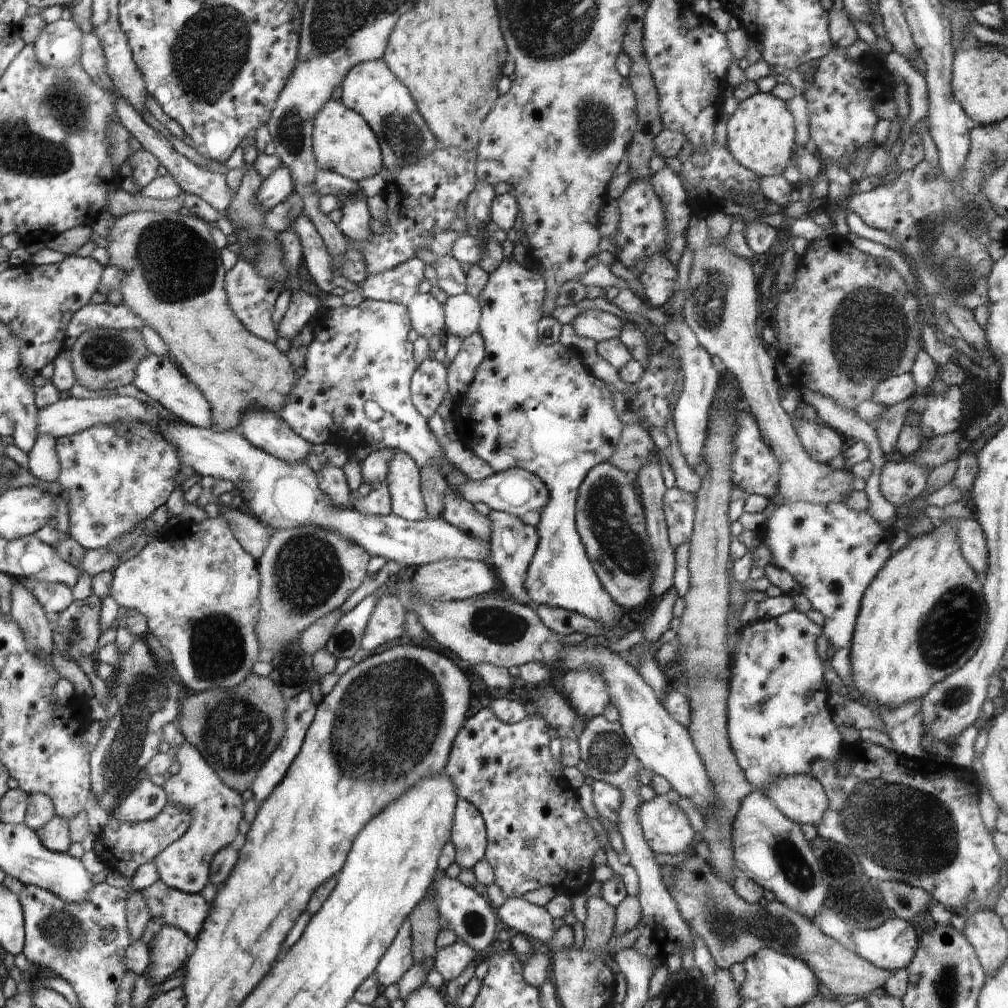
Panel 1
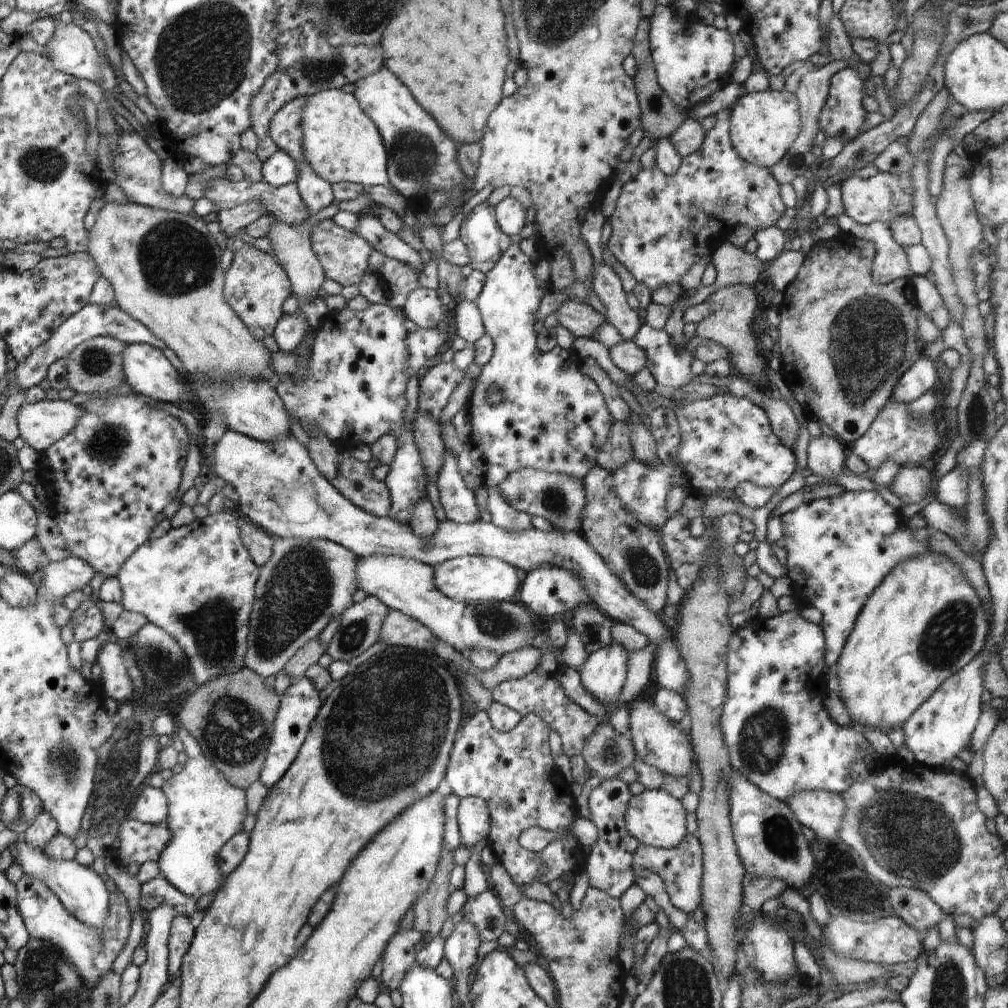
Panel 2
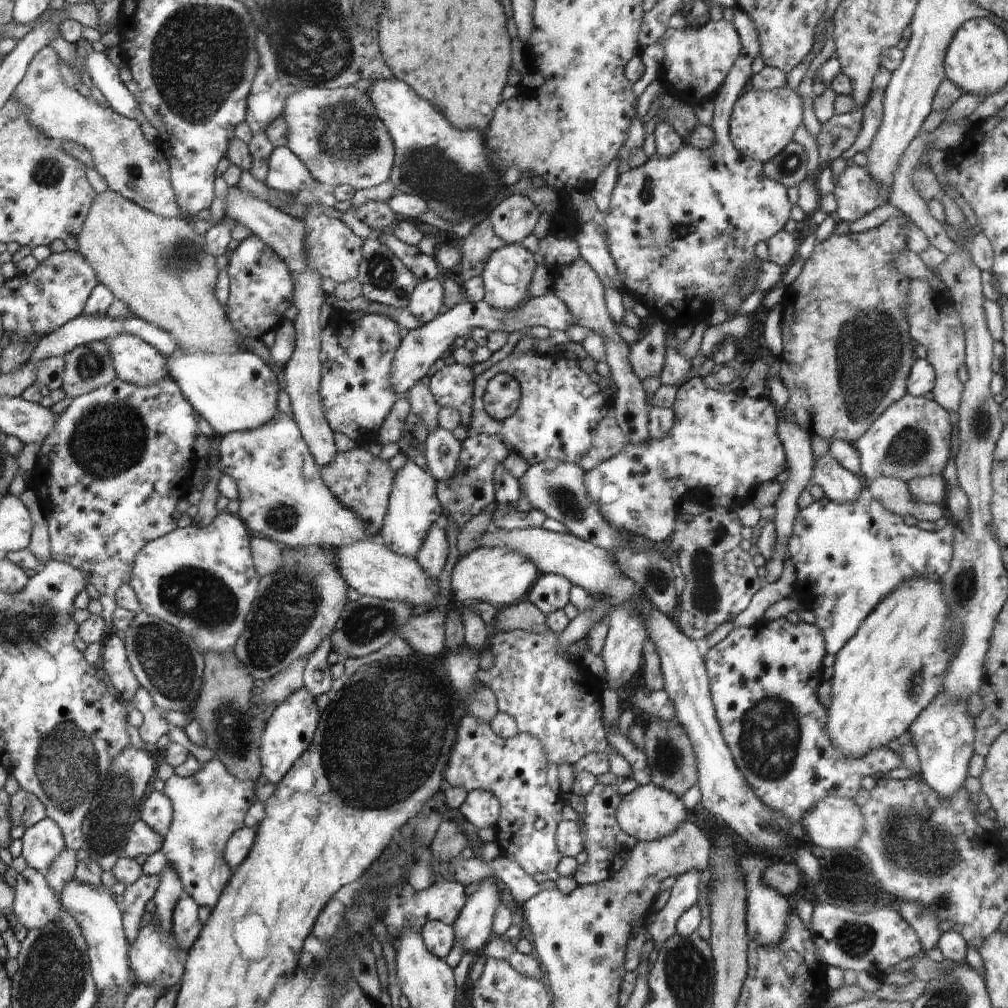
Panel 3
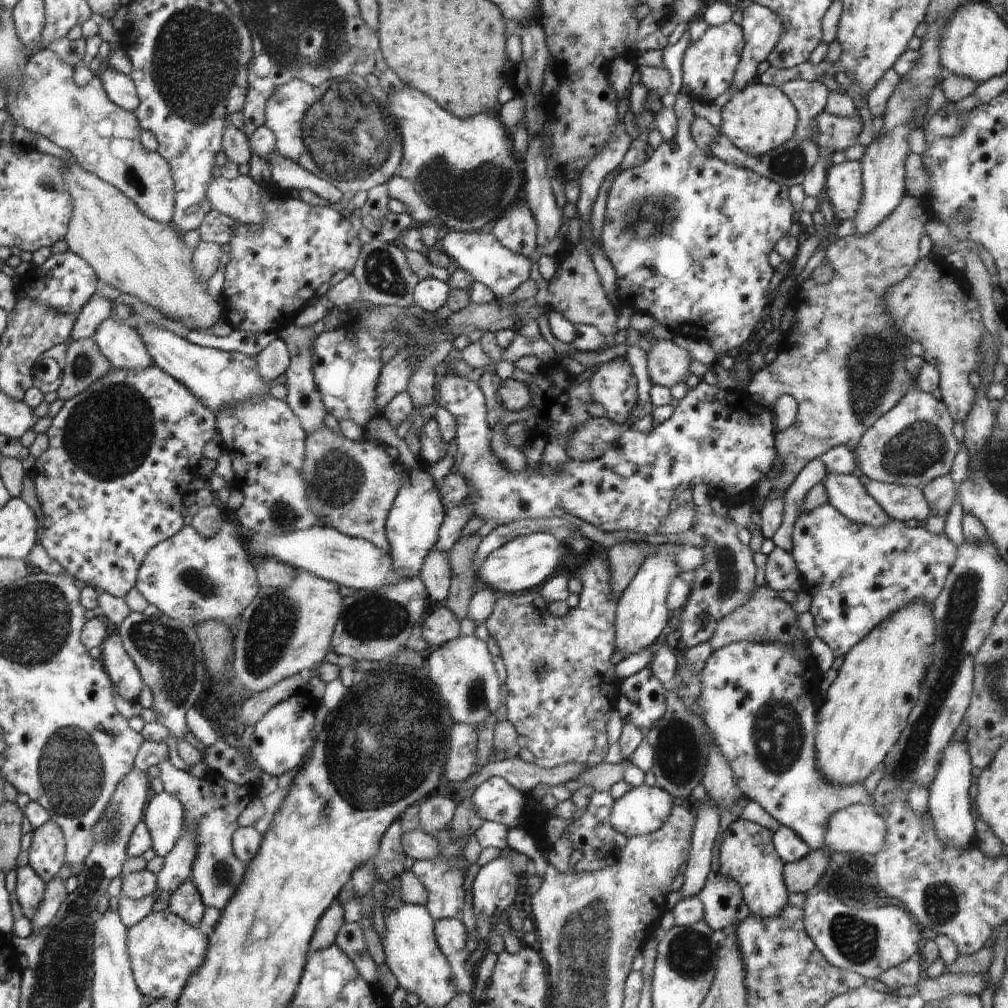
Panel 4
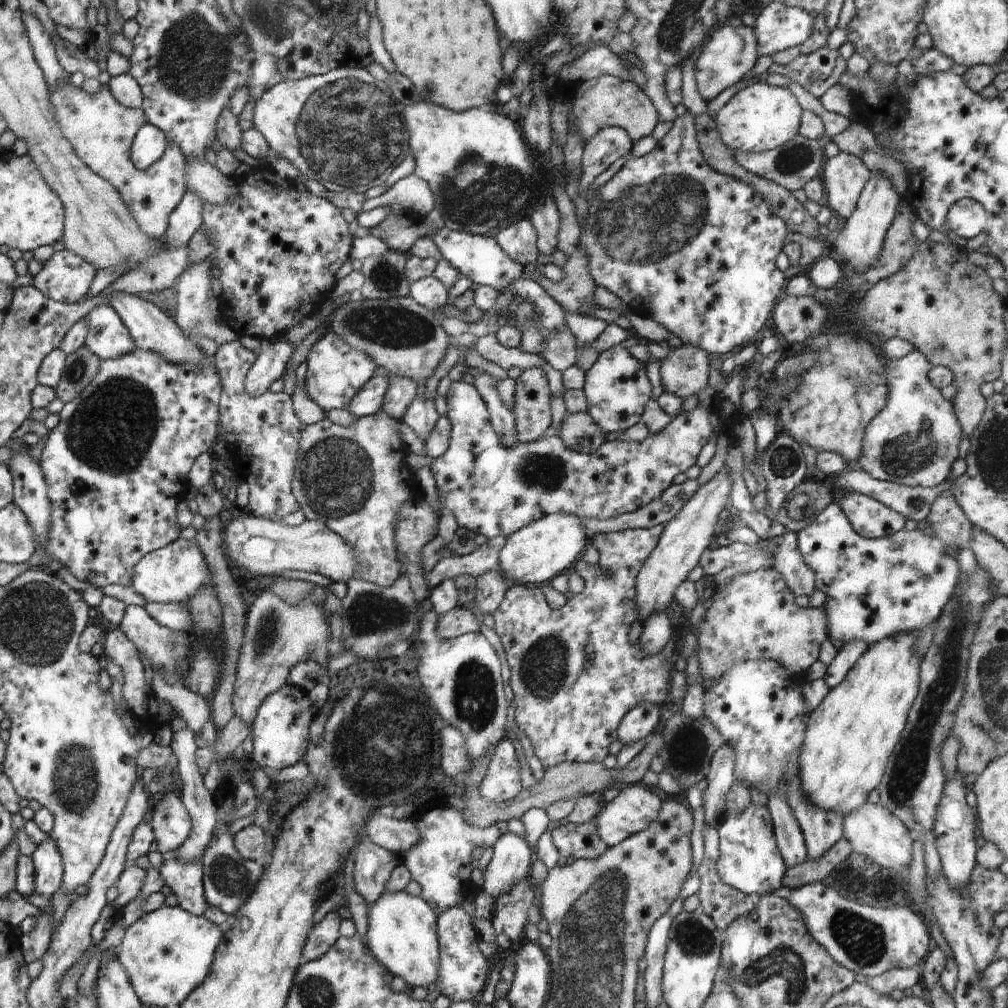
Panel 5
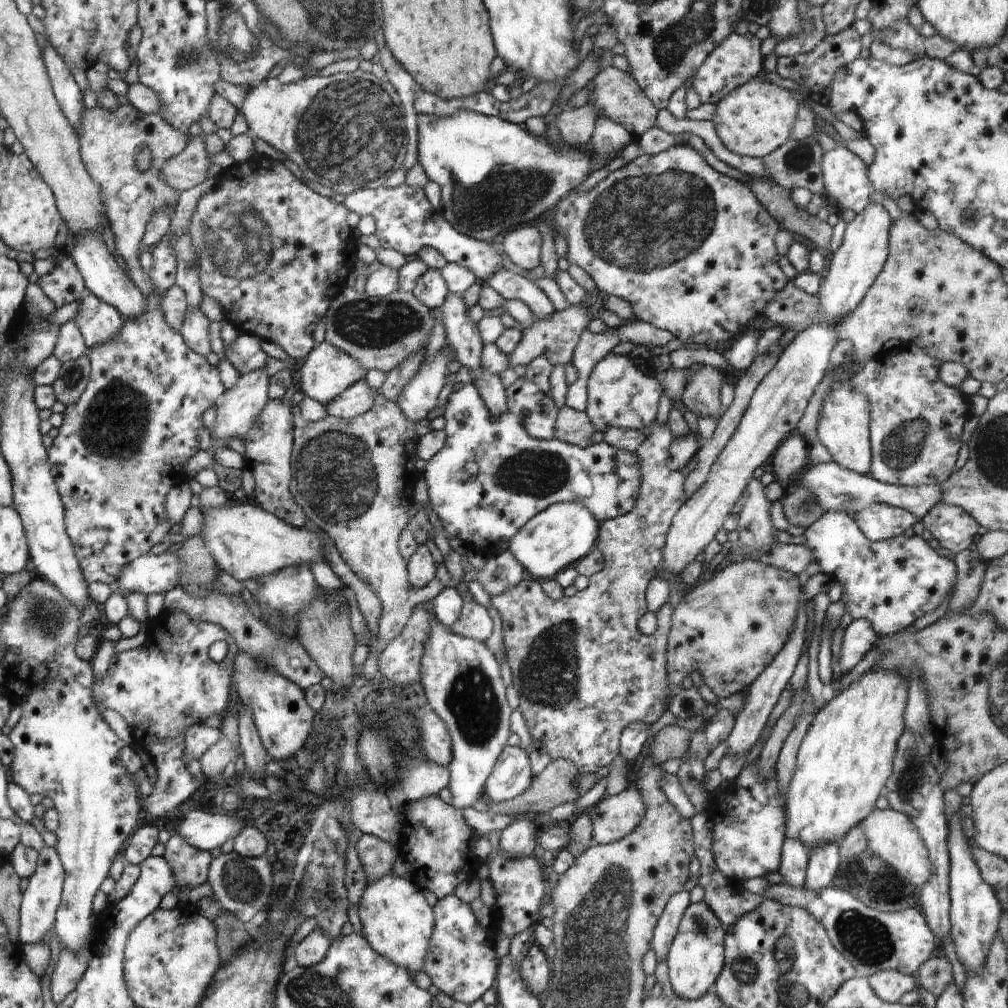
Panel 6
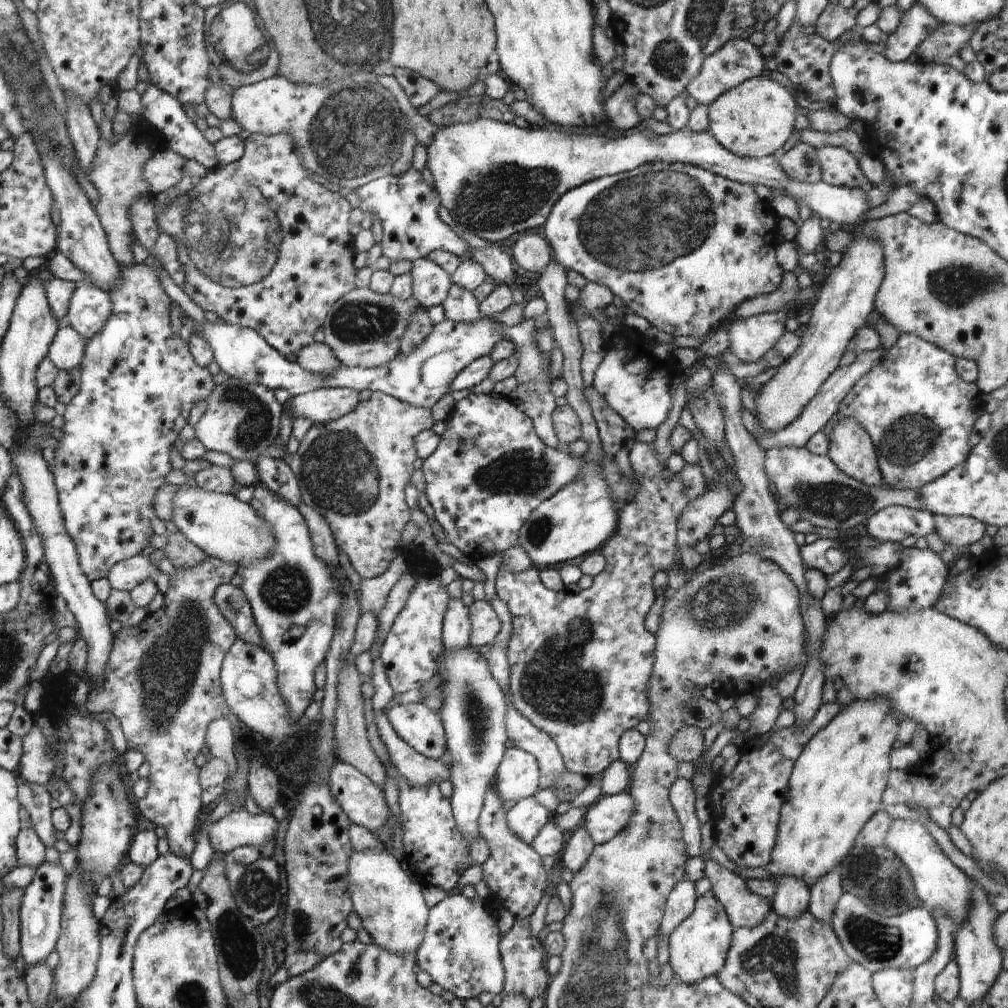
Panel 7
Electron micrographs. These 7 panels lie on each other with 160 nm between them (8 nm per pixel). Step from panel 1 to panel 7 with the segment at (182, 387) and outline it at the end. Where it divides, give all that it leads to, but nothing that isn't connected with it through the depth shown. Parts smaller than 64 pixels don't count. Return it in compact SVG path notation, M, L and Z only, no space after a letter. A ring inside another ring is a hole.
M85 281L71 296L65 322L87 341L102 330L112 310L109 293Z

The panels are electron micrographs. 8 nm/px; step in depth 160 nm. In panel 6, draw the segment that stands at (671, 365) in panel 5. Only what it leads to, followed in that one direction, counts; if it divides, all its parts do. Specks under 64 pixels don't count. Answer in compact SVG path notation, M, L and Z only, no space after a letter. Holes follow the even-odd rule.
M704 365L694 374L690 374L681 401L688 411L698 417L710 416L718 420L724 414L720 403L720 390L726 380L721 371Z

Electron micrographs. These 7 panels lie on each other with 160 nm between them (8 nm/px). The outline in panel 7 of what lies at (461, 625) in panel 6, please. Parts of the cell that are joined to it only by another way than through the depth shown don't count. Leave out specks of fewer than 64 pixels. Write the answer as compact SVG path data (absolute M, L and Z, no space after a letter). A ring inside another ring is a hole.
M484 599L474 601L468 608L471 624L469 644L484 651L493 644L494 637L500 632L500 619L492 605Z

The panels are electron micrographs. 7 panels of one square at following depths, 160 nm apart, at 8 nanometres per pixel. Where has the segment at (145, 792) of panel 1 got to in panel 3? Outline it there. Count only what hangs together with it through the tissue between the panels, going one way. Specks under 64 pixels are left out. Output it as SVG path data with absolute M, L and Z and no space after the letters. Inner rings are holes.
M154 791L141 804L140 816L151 829L164 837L172 822L172 801L163 792Z

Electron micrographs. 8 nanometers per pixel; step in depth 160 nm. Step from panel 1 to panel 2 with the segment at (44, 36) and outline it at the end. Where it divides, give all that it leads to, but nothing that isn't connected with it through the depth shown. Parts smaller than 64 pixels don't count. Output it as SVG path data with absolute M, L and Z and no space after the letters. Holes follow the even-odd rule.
M69 23L67 25L57 24L54 34L50 40L45 44L47 56L60 72L73 76L76 79L86 79L92 82L97 82L98 76L98 61L99 54L94 47L92 37L76 24Z

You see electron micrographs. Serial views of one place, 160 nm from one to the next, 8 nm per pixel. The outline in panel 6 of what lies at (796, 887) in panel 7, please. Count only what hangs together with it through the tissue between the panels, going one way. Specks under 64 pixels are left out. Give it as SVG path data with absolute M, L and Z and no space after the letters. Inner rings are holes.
M786 837L781 851L781 863L778 871L785 880L782 884L792 887L804 885L809 861L809 848L800 839Z

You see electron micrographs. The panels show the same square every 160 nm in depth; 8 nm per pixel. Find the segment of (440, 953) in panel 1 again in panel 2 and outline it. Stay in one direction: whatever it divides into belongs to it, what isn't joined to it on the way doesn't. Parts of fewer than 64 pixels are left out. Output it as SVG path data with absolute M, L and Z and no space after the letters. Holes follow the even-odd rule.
M468 921L453 924L445 938L443 955L452 967L452 980L458 991L460 1006L464 1006L469 1000L471 985L468 984L468 976L478 960L478 947L481 942L475 925Z

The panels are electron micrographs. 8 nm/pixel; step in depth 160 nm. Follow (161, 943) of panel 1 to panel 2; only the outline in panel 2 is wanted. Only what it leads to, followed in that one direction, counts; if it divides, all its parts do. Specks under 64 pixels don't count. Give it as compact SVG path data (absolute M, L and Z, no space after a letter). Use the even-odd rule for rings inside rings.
M178 915L172 919L170 934L167 938L168 943L168 974L174 977L180 970L182 956L189 952L192 946L192 936L194 936L194 926L186 915Z

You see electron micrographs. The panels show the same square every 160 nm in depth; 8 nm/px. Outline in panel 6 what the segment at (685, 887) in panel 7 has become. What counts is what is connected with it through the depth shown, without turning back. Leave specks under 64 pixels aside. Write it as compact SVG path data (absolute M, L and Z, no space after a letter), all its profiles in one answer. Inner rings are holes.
M685 890L673 894L666 903L654 928L651 942L651 949L656 953L657 960L667 959L670 944L678 932L682 915L690 903L690 893Z

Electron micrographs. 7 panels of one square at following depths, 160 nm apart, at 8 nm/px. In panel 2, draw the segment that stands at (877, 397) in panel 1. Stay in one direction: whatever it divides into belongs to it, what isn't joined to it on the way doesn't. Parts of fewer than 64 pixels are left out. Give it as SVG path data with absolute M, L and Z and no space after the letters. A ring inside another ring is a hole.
M921 356L901 376L893 388L890 400L908 405L927 390L938 387L938 382L938 368L935 362L926 356Z

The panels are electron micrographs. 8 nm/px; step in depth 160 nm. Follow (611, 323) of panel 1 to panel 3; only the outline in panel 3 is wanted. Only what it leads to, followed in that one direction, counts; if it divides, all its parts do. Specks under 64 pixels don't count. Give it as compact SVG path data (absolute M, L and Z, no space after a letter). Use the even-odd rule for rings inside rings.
M552 291L541 297L529 298L513 311L501 311L492 308L483 300L477 303L471 303L463 299L446 313L436 316L436 318L433 318L430 322L417 329L408 331L405 338L401 340L401 346L397 348L396 358L393 360L393 389L398 396L408 392L414 384L427 377L430 366L438 358L444 358L446 356L446 350L452 346L458 336L469 338L469 332L473 328L485 328L489 332L506 331L510 334L516 332L516 330L538 325L546 327L551 331L566 331L568 327L576 324L574 315L571 314L566 304Z

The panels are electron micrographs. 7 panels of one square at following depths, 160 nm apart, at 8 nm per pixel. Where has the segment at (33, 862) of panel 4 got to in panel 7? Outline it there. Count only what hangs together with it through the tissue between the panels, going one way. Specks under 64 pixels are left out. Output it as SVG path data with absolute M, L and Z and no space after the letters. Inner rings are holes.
M45 861L36 868L32 880L23 889L25 896L21 900L20 908L21 956L24 958L26 968L40 963L40 960L44 960L54 948L57 948L57 940L61 936L61 924L64 920L62 898L65 898L66 872L60 863Z

